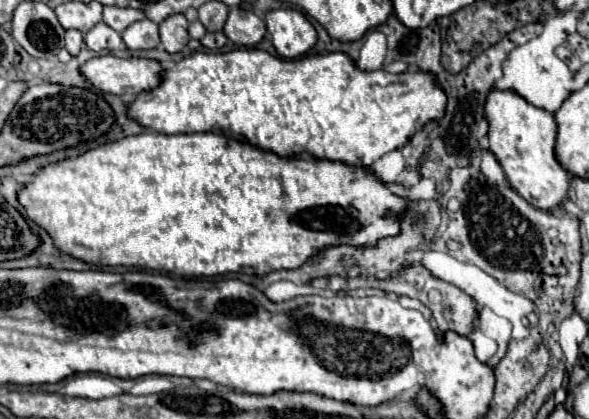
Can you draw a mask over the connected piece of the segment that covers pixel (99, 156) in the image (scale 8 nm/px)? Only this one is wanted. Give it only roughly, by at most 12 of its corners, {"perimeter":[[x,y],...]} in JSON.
{"perimeter":[[139,133],[19,191],[55,249],[267,275],[397,235],[367,169]]}

